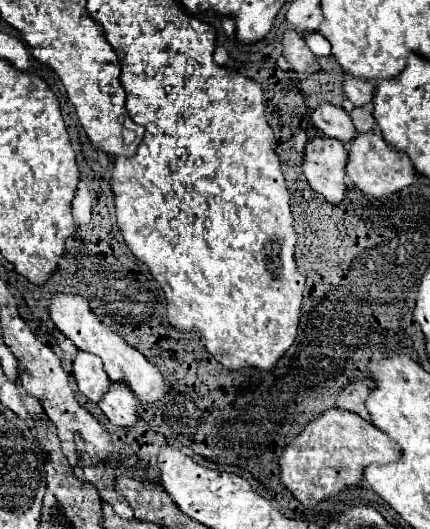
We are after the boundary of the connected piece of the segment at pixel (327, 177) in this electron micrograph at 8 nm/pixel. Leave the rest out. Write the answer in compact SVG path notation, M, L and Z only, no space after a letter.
M312 139L304 153L304 175L314 191L318 191L328 203L340 205L346 197L346 163L348 151L334 139Z

